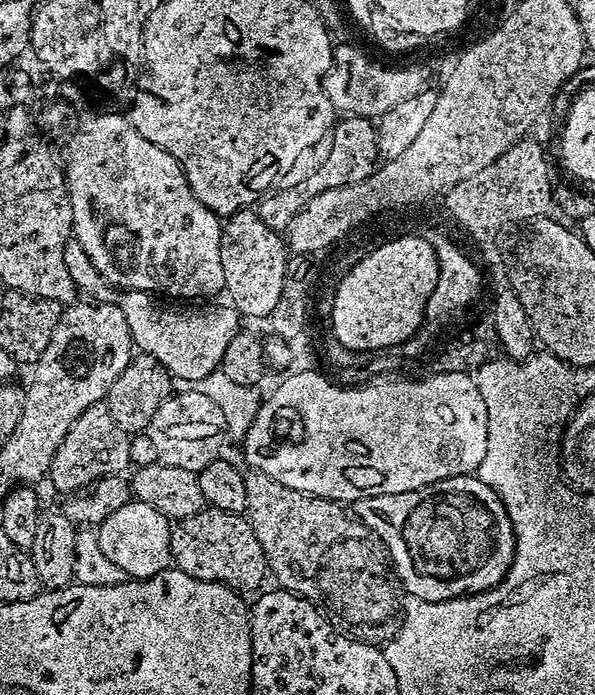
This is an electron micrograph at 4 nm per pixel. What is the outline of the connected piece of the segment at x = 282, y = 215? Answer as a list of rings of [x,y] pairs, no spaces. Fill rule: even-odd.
[[[348,114],[337,119],[330,133],[330,143],[327,148],[328,153],[325,154],[324,161],[305,180],[300,180],[289,188],[277,187],[259,201],[258,211],[267,228],[281,234],[287,233],[294,218],[298,218],[298,214],[302,214],[305,206],[314,198],[318,198],[318,194],[326,194],[326,190],[338,190],[342,186],[350,186],[370,178],[370,174],[376,171],[378,161],[381,159],[376,126],[367,116]]]

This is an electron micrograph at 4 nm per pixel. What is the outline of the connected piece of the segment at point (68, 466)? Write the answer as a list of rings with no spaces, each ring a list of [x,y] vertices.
[[[101,402],[90,406],[70,426],[66,438],[62,438],[62,446],[58,446],[58,454],[54,454],[54,462],[50,466],[47,479],[63,494],[82,493],[92,487],[97,480],[107,476],[123,473],[124,467],[130,464],[129,433],[114,422],[107,403]]]

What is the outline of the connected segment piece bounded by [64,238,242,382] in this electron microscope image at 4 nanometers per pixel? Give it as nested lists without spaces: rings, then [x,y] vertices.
[[[70,239],[66,242],[66,270],[81,293],[89,292],[89,297],[105,304],[118,304],[126,318],[126,326],[130,326],[133,345],[143,355],[158,358],[162,366],[171,372],[177,381],[195,382],[198,378],[206,378],[217,371],[222,354],[226,354],[226,346],[230,346],[230,338],[241,331],[242,317],[235,308],[200,308],[204,306],[180,306],[184,308],[167,308],[159,304],[159,299],[149,293],[140,292],[137,288],[121,289],[108,283],[90,262],[86,250],[82,250],[82,242]]]

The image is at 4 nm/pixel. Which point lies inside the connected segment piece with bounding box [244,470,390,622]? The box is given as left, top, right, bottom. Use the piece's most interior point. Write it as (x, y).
(296, 530)

